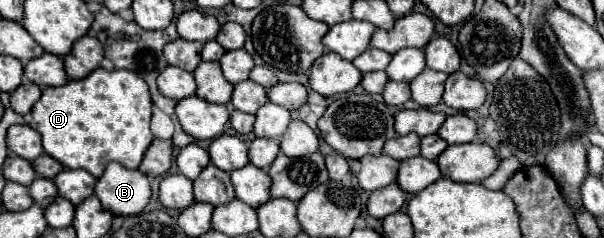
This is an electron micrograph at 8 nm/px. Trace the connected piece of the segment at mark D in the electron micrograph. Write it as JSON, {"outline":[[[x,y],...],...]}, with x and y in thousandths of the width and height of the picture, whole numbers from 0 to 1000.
{"outline":[[[159,286],[136,336],[113,336],[106,361],[73,370],[53,454],[50,529],[70,563],[73,639],[109,706],[136,706],[166,748],[179,681],[228,706],[248,597],[252,420],[245,353],[219,294]]]}

